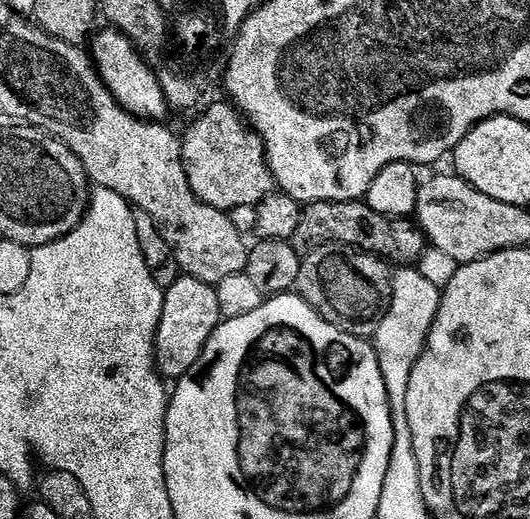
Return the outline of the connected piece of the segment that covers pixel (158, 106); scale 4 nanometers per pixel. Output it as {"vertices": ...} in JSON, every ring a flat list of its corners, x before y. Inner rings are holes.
{"vertices":[[112,26,106,29,106,32,98,31,91,40,91,45,93,44,91,59,98,76,109,89,109,93,131,115,140,116,143,120,161,118,161,115,167,112,167,103,158,80,158,73,154,69,149,69,152,67,147,63,145,57,137,51,137,48,122,32]]}

